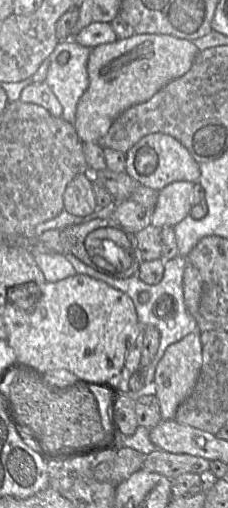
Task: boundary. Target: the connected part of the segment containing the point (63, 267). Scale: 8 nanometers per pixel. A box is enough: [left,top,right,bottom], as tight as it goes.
[33,243,77,283]

